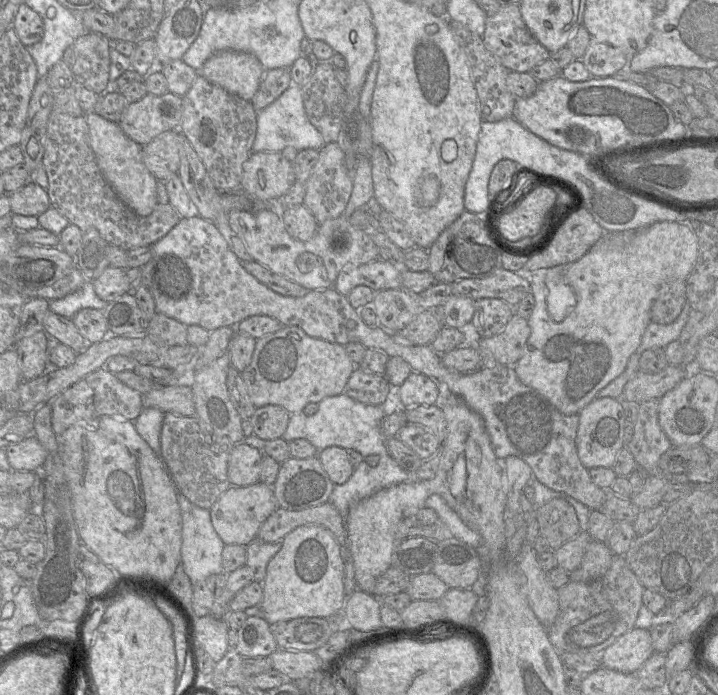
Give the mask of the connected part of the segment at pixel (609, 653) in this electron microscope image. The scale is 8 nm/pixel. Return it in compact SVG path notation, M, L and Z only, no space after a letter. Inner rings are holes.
M633 628L604 650L601 667L636 674L653 654L650 630Z

